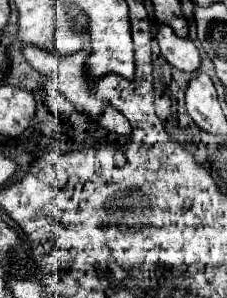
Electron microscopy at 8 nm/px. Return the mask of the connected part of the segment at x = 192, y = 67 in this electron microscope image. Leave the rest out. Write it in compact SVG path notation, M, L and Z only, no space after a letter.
M160 25L156 39L158 39L158 45L160 45L162 57L172 67L188 71L188 73L192 73L192 71L196 71L200 67L198 47L190 39L182 39L182 37L174 35L172 27Z

